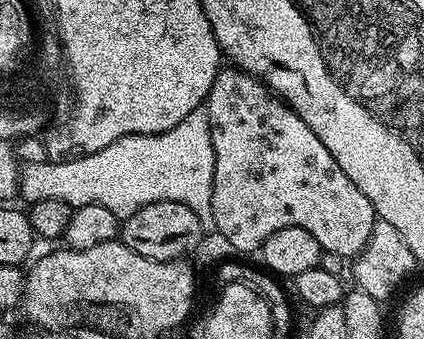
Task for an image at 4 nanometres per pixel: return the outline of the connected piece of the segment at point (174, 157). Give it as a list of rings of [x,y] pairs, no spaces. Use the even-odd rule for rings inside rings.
[[[201,108],[161,134],[127,134],[93,154],[25,162],[20,167],[18,194],[28,204],[38,200],[62,200],[74,208],[102,204],[121,220],[151,202],[177,202],[198,216],[201,231],[212,232],[216,228],[212,207],[215,163],[208,111]]]

